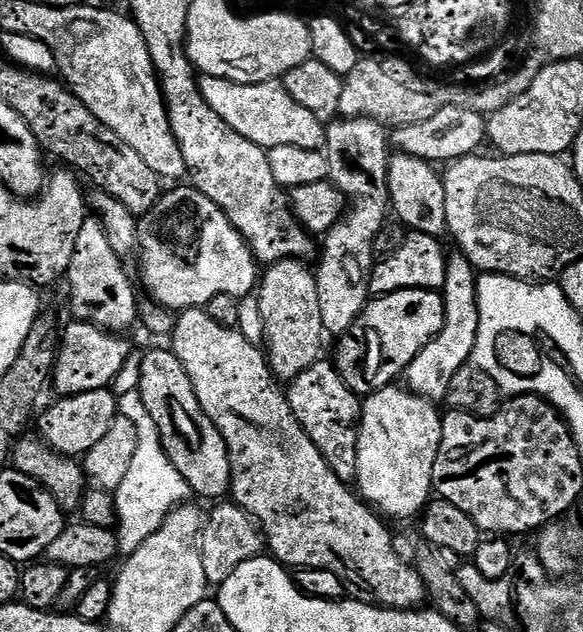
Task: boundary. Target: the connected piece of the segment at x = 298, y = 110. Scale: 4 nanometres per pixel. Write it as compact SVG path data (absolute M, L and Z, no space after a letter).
M202 76L200 80L202 96L248 142L256 142L256 146L272 149L276 146L300 146L309 152L317 152L326 142L326 124L312 114L312 110L304 110L292 94L283 88L281 83L269 84L237 84L224 78Z

